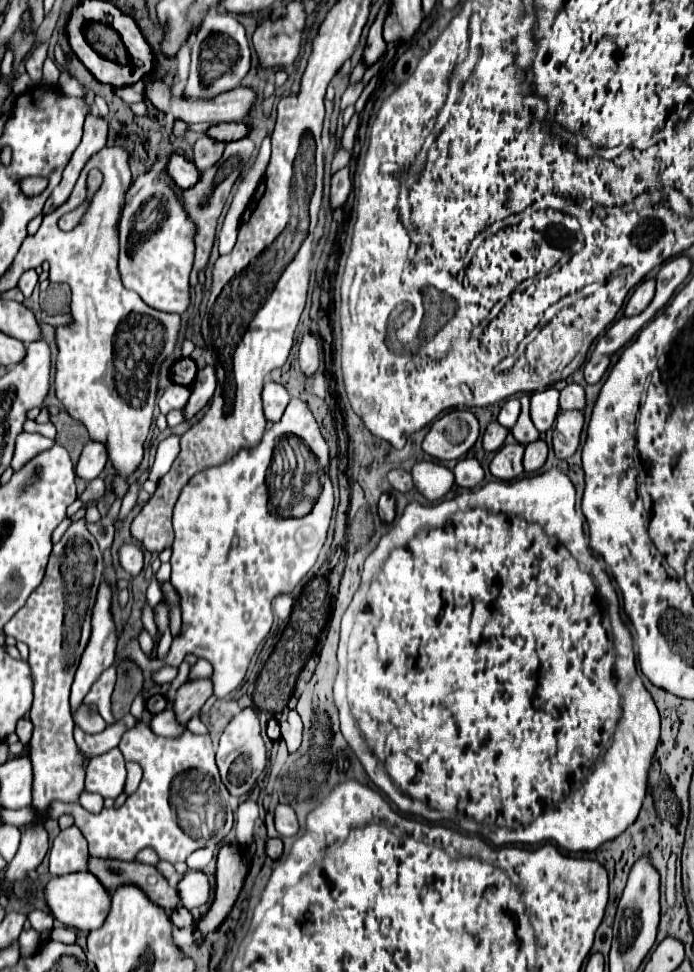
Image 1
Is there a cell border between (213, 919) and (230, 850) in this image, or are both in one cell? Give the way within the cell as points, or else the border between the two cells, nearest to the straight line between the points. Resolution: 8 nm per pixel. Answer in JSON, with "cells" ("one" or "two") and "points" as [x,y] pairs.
{"cells":"one","points":[[223,885]]}

